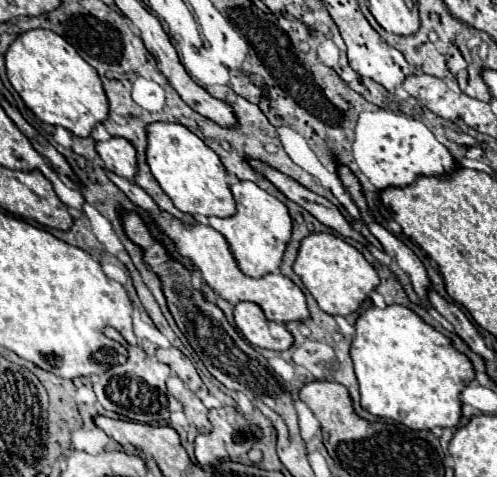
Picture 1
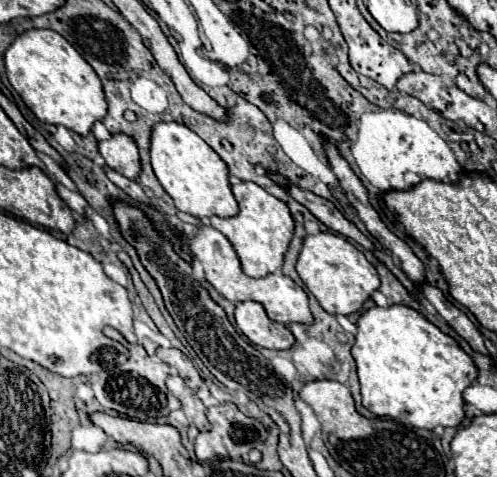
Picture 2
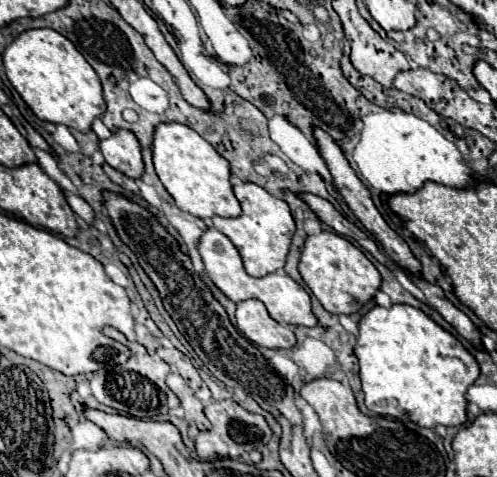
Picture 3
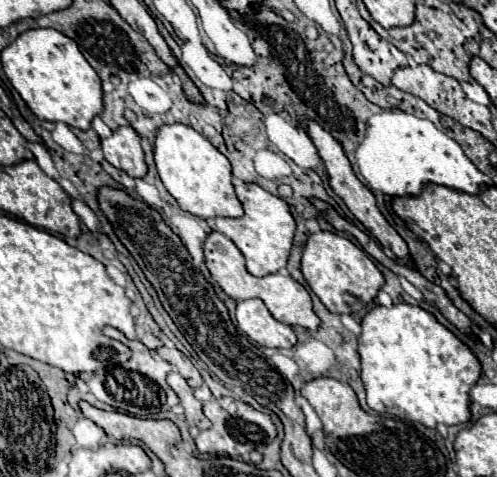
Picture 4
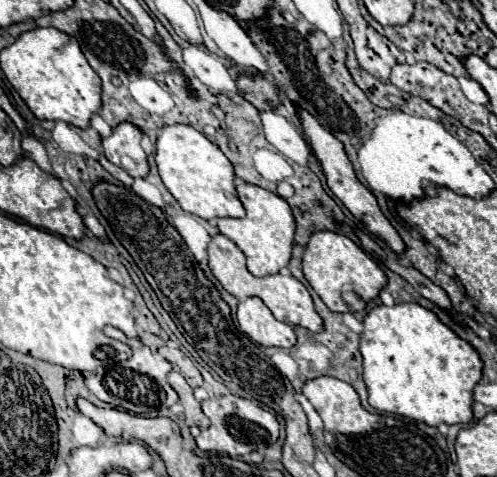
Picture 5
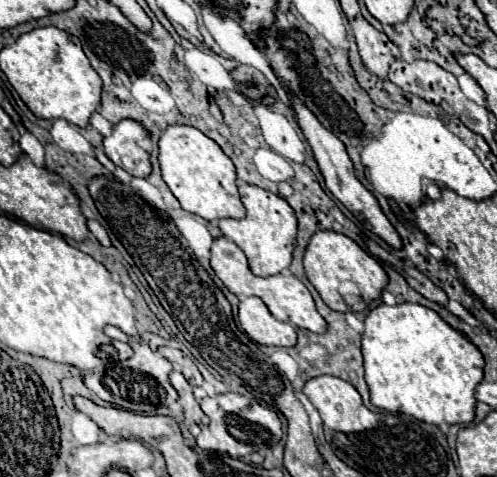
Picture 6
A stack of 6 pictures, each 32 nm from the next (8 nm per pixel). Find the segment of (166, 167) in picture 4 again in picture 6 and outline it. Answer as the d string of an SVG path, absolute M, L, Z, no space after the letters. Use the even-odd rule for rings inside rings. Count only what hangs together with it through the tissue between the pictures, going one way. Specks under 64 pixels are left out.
M168 126L158 144L162 178L186 212L208 222L246 216L246 208L236 188L236 168L212 138L194 126Z

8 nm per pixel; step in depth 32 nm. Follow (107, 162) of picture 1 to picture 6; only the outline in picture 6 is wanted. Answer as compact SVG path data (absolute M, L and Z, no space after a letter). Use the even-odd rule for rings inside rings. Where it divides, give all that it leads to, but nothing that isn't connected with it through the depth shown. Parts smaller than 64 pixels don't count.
M124 118L114 126L112 134L104 138L104 152L130 176L148 178L152 172L152 164L150 152L142 146L144 138L150 138L150 132L138 120Z

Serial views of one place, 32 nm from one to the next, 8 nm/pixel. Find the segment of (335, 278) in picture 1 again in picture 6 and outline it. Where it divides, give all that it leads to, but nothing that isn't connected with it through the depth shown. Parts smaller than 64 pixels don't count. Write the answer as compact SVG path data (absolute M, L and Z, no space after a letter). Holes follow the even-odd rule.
M318 230L316 234L312 234L306 254L304 254L304 270L306 276L310 280L310 284L318 290L320 298L338 312L348 312L350 306L344 302L344 298L338 292L340 282L350 280L360 288L360 296L366 304L370 304L370 300L380 298L382 290L388 284L388 274L384 272L382 264L370 256L364 248L360 248L352 238L348 238L346 234L338 234L332 230Z

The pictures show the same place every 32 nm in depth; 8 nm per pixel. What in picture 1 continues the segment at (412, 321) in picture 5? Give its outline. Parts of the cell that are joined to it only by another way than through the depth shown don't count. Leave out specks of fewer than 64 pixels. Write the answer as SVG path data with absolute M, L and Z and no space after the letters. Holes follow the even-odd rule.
M386 306L368 308L356 320L356 336L350 348L354 360L354 370L360 384L362 408L378 418L388 418L400 422L414 430L432 430L436 426L458 426L462 418L460 392L474 380L474 366L460 350L454 348L452 340L440 334L436 328L426 324L414 310L406 306Z

